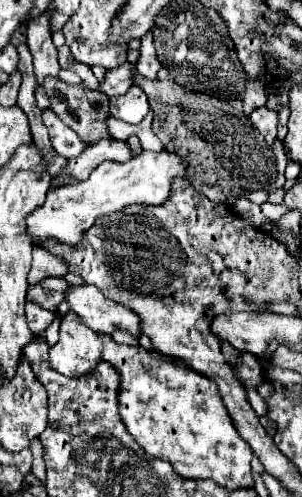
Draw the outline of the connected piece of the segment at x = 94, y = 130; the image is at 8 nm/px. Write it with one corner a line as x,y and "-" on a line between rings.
49,77
43,81
43,89
51,101
51,109
55,111
55,115
69,125
73,131
77,131
81,135
81,139
85,139
85,143
95,143
99,139
109,137
105,119
109,117
109,99
107,95
99,93
99,91
91,91
85,89
83,85
69,85
65,81
61,81
59,77

